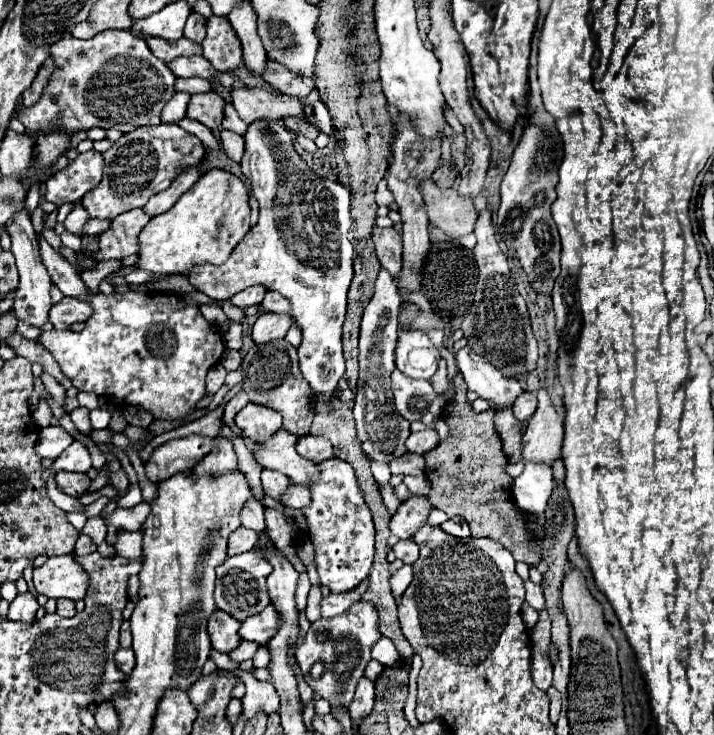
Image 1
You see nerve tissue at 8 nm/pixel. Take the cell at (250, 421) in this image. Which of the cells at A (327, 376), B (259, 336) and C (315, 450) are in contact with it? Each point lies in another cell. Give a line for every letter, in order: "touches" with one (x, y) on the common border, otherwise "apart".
A: apart
B: apart
C: apart

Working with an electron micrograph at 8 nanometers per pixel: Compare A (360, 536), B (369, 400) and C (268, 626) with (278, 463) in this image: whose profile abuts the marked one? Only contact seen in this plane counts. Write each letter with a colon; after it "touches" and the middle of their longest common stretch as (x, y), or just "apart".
A: touches (318, 477)
B: apart
C: apart

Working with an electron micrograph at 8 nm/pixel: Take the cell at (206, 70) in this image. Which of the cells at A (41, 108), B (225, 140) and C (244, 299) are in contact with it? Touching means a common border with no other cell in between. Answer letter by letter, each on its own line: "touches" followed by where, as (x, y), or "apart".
A: touches (172, 70)
B: apart
C: apart

